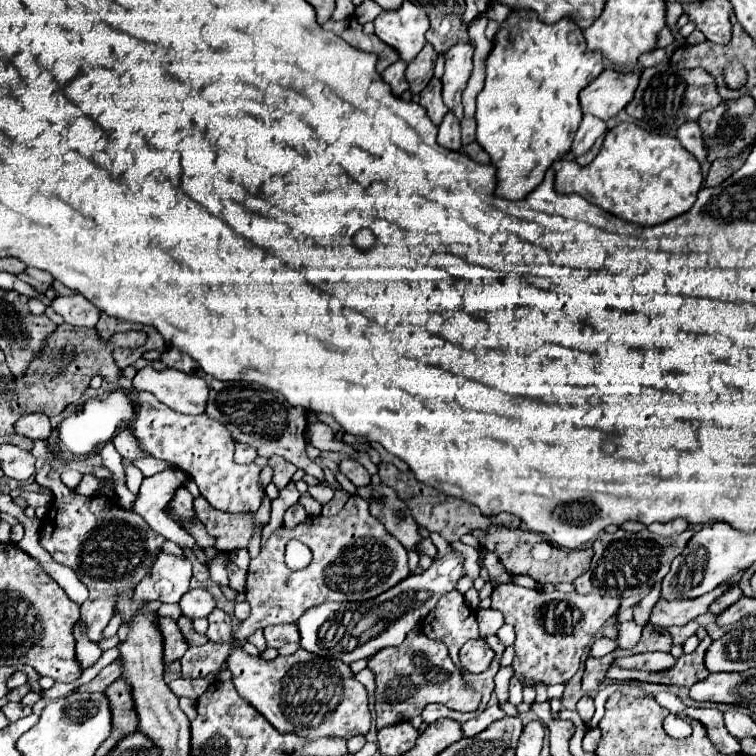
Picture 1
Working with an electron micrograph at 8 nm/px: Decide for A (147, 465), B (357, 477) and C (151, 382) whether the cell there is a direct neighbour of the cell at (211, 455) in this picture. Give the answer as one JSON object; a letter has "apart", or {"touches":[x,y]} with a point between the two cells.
{"A":{"touches":[161,459]},"B":"apart","C":{"touches":[166,404]}}

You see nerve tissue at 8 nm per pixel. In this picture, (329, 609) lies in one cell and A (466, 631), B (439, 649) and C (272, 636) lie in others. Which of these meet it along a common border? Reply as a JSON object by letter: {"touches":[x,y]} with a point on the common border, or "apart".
{"A":{"touches":[435,605]},"B":{"touches":[395,645]},"C":{"touches":[298,632]}}

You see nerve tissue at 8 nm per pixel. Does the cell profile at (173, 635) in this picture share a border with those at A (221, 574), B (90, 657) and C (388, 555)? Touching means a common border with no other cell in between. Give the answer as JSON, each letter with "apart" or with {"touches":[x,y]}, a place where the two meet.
{"A":"apart","B":"apart","C":{"touches":[184,653]}}

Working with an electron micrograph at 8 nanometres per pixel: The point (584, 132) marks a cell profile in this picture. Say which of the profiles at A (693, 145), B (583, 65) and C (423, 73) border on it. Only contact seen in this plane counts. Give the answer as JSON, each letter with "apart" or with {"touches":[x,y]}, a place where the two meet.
{"A":"apart","B":{"touches":[576,132]},"C":"apart"}

